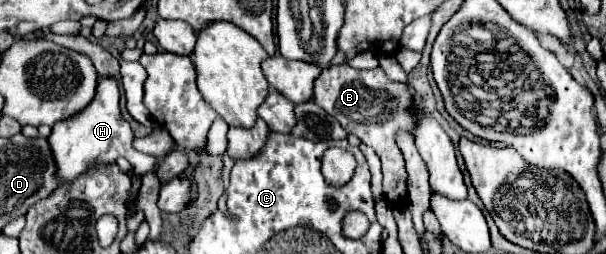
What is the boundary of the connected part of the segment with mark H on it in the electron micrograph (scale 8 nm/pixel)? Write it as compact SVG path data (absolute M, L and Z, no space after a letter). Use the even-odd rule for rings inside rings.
M98 76L98 90L96 96L92 98L90 106L86 106L86 110L80 110L78 114L56 122L56 126L52 128L52 134L48 138L56 164L58 164L58 182L72 182L76 176L80 176L82 172L86 172L88 168L98 164L98 158L106 158L106 162L116 162L116 158L124 156L130 164L132 164L132 172L136 176L142 176L150 170L156 168L156 158L136 152L132 148L132 128L130 124L122 118L120 114L120 90L118 90L118 82L112 76Z

